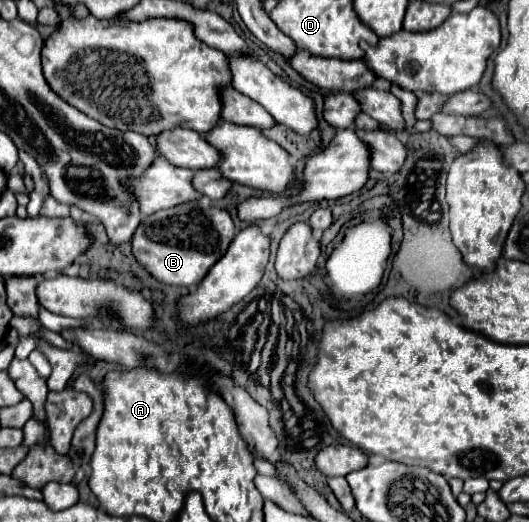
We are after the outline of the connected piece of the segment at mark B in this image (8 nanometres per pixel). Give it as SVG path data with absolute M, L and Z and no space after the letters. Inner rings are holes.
M202 199L146 217L134 233L132 253L158 281L190 287L198 285L210 267L224 257L234 235L236 231L230 213L210 205L208 199Z

